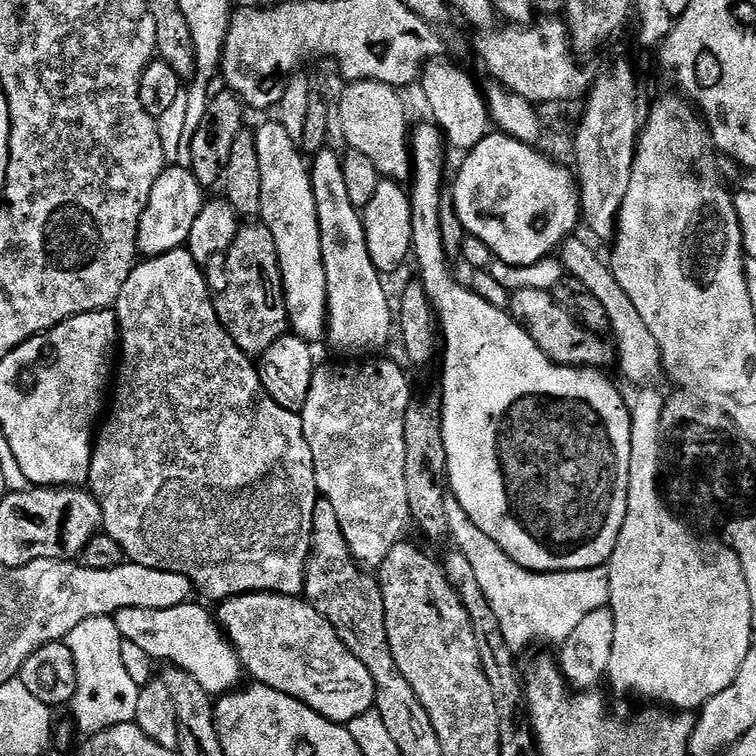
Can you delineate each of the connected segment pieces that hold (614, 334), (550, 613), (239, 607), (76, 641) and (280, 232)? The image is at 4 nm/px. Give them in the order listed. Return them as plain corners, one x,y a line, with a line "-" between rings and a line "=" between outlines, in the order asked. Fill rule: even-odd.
569,238
560,245
558,257
564,263
564,272
573,276
598,302
602,302
602,307
606,310
606,318
610,318
610,336
614,341
615,352
618,357
618,368
624,371
624,376
636,386
648,386
651,380
656,380
661,375
665,375
666,369
664,361
660,358
660,347
658,342
654,342
654,334
650,334
650,326
642,322
642,314
638,314
634,302
630,302
626,290
618,286
618,278
614,278
611,267
607,263
600,261
600,256
584,240
=
454,498
446,502
446,518
451,543
456,543
453,545
466,554
470,566
474,566
478,586
482,586
482,594
486,594
490,610
494,610
502,634
513,653
520,654
523,648
530,647
535,640
566,641
586,614
609,607
610,574
607,567
569,572
532,572
518,566
518,562
511,560
498,546
498,542
482,534
482,530
474,526
466,510
462,510
=
248,592
245,596
235,596
233,600
223,601
219,608
218,623
224,635
228,637
229,642
235,648
240,663
244,665
247,675
249,677
252,676
251,679
255,683
264,684
268,688
278,690
282,694
286,694
290,698
310,706
310,710
322,714
322,718
326,718
335,724
347,726
354,718
373,711
376,703
376,687
374,686
374,678
370,678
370,670
366,670
366,666
362,666
362,662
358,662
358,658
354,658
354,654
350,654
350,650
342,642
342,638
338,638
334,626
330,626
330,622
326,622
326,618
322,618
322,614
318,614
318,610
314,610
314,606
309,604
307,599
300,596
278,596
273,592
=
111,616
78,622
78,626
74,626
66,638
67,646
74,654
76,667
76,693
70,705
71,719
80,732
84,731
85,737
96,736
114,726
133,723
136,719
141,685
130,678
122,662
123,641
115,619
=
278,122
262,125
260,129
255,129
254,135
258,150
258,170
262,172
262,210
259,219
270,230
270,234
274,234
274,246
278,250
280,273
284,279
288,323
295,335
309,342
316,342
319,336
321,339
325,335
328,327
328,287
326,266
322,260
322,234
318,228
318,206
314,202
312,174
306,160
303,160
305,157

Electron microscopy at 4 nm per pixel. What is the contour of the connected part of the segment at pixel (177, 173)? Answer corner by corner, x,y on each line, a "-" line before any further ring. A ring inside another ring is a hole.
165,167
158,182
154,182
154,190
150,190
150,202
138,226
136,246
141,257
161,256
170,250
187,245
190,226
194,226
194,218
200,213
206,200
206,196
200,192
203,192
202,185
196,181
196,177
187,167

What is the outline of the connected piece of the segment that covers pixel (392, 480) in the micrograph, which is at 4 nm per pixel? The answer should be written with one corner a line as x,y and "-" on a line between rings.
371,360
313,367
310,394
302,398
304,408
299,413
306,442
310,442
310,454
314,454
317,493
334,506
346,546
361,569
379,570
390,550
405,539
404,531
410,528
412,511
410,498
406,498
406,410
414,393
407,374
394,361

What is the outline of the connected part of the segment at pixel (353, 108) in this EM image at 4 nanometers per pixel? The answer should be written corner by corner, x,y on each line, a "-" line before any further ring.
358,80
349,83
347,87
340,96
340,116
338,112
338,128
340,124
345,145
358,150
358,154
366,154
383,179
411,181
410,124
408,128
408,116
400,101
401,93
389,84
373,80

